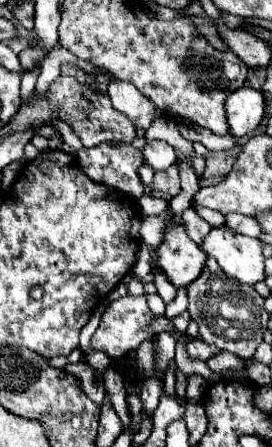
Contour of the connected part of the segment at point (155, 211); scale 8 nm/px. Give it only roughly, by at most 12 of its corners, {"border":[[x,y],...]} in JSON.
{"border":[[149,195],[138,205],[143,215],[160,215],[171,209],[168,201]]}

